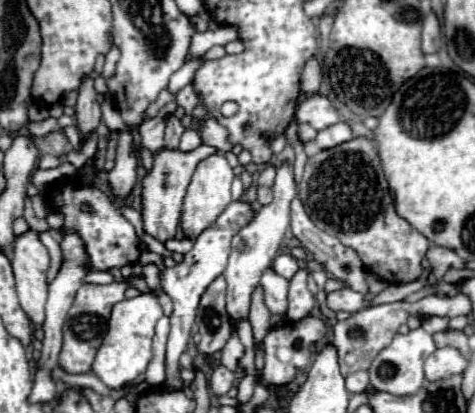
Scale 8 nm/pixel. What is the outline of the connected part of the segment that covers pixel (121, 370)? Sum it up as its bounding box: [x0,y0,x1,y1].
[91,294,163,390]

